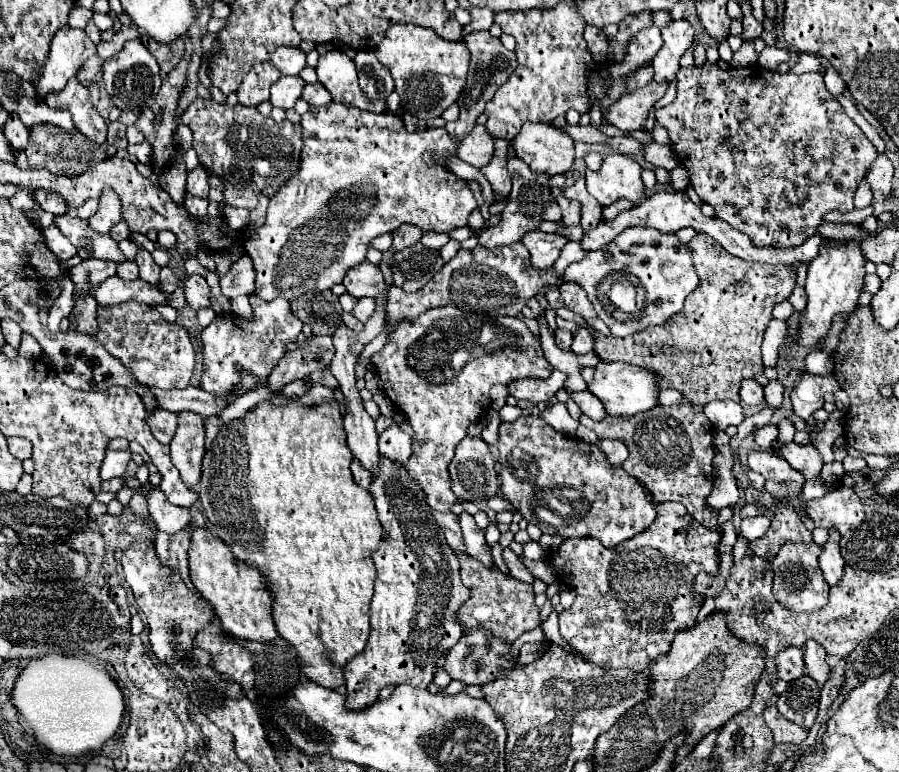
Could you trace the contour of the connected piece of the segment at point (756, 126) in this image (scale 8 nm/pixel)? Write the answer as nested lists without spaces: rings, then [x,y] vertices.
[[[703,64],[701,68],[693,66],[687,70],[677,72],[677,100],[665,108],[659,108],[655,112],[655,118],[661,126],[667,128],[673,150],[677,152],[679,162],[689,170],[691,174],[691,186],[699,194],[699,198],[707,204],[713,206],[715,218],[725,220],[739,232],[747,234],[753,244],[769,246],[769,248],[795,248],[803,244],[809,236],[817,234],[819,226],[823,224],[823,216],[827,212],[839,210],[839,212],[851,212],[853,210],[853,194],[859,186],[859,182],[865,178],[867,170],[877,158],[877,148],[871,144],[871,140],[861,132],[861,128],[845,114],[843,106],[833,98],[833,94],[825,88],[823,76],[817,72],[807,72],[807,74],[781,74],[781,72],[771,72],[759,64],[747,66],[747,68],[729,68],[721,70],[715,64]]]

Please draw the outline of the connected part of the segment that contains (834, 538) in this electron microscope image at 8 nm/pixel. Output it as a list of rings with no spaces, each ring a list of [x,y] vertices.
[[[829,528],[829,538],[823,544],[823,550],[819,556],[819,566],[823,570],[823,576],[831,586],[839,582],[843,574],[843,566],[845,566],[845,560],[839,552],[839,538],[841,538],[839,532],[835,528]]]

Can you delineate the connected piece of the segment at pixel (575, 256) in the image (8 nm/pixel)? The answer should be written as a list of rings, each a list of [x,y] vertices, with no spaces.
[[[569,242],[569,244],[563,248],[561,256],[555,260],[555,270],[563,274],[563,270],[565,270],[571,262],[577,262],[577,260],[581,260],[581,258],[585,258],[585,256],[587,256],[587,250],[581,246],[581,242]]]

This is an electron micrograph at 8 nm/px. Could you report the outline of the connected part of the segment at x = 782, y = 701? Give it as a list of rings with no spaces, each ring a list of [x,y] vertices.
[[[805,674],[787,684],[787,690],[779,694],[777,708],[787,720],[809,730],[817,716],[819,690],[821,690],[819,684],[811,676]]]

